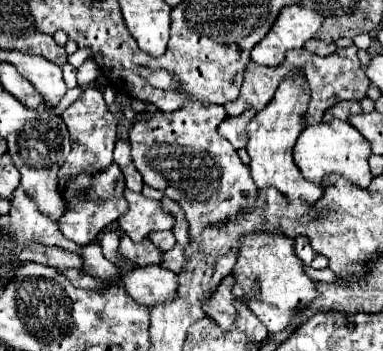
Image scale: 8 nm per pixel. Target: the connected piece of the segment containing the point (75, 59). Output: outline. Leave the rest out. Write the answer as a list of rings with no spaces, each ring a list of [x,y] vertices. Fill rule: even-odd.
[[[90,47],[79,48],[75,53],[68,56],[67,61],[75,68],[78,68],[87,59],[91,58],[92,52]]]

